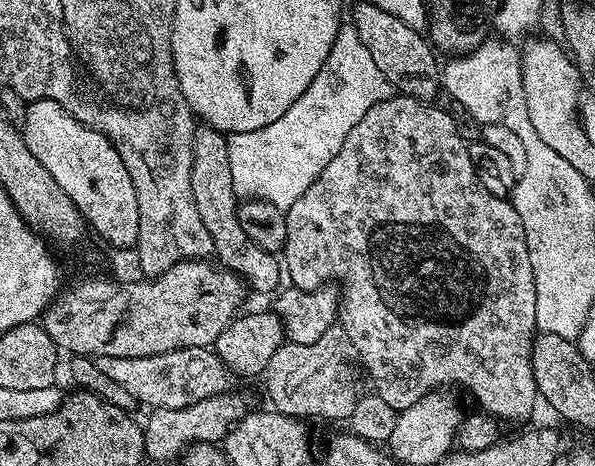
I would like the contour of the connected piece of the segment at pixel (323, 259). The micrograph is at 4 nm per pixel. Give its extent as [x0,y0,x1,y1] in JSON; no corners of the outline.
[284,93,540,421]

